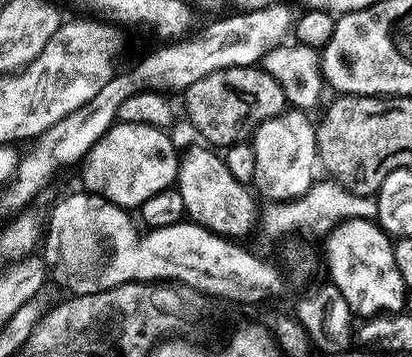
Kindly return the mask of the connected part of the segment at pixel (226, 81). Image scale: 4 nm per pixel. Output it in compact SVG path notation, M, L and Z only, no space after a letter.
M260 66L214 70L214 74L206 74L206 78L198 78L198 82L183 89L182 96L188 120L204 139L201 141L220 150L245 143L259 124L286 108L282 86Z

